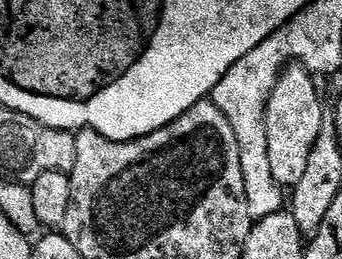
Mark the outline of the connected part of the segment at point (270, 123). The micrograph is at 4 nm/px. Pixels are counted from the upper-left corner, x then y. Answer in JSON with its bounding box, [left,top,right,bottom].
[266,66,324,190]

